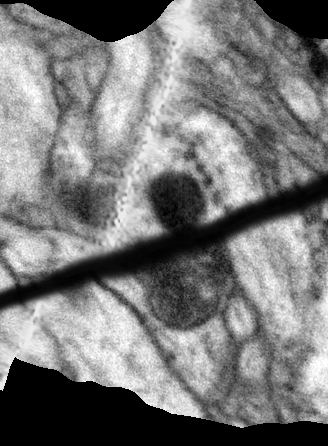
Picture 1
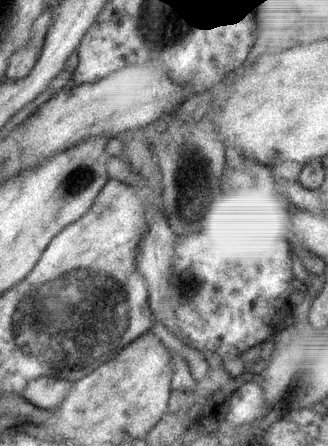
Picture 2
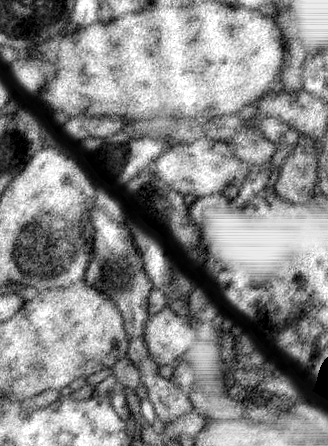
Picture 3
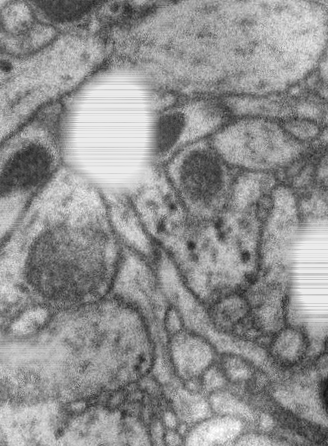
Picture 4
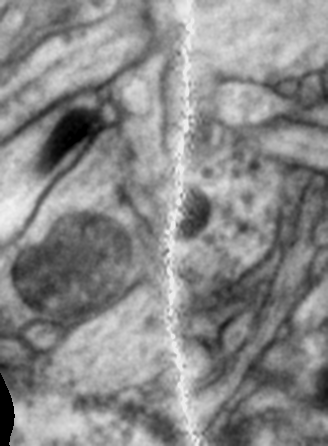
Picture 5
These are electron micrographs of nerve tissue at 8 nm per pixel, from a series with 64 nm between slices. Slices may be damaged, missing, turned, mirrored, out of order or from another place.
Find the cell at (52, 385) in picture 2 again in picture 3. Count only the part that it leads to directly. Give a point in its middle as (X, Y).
(6, 306)

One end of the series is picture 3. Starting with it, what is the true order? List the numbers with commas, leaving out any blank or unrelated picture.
3, 4, 1, 5, 2

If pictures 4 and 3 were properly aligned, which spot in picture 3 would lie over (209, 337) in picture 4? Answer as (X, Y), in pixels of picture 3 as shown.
(191, 321)

